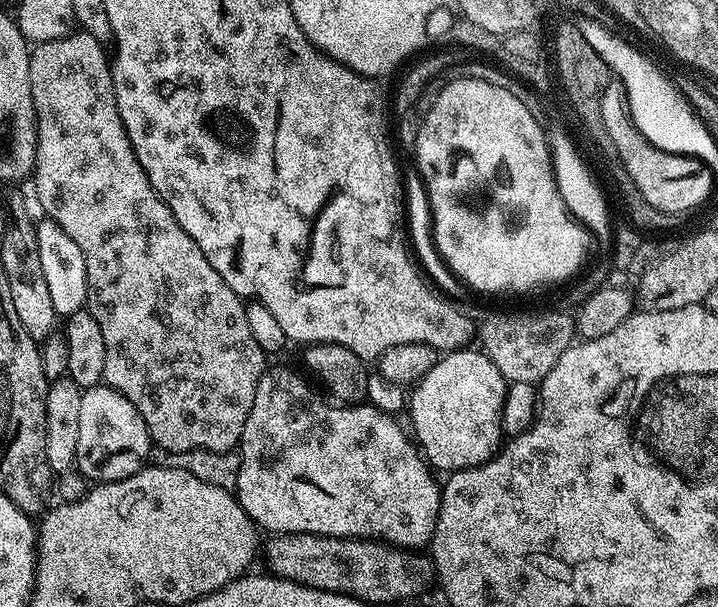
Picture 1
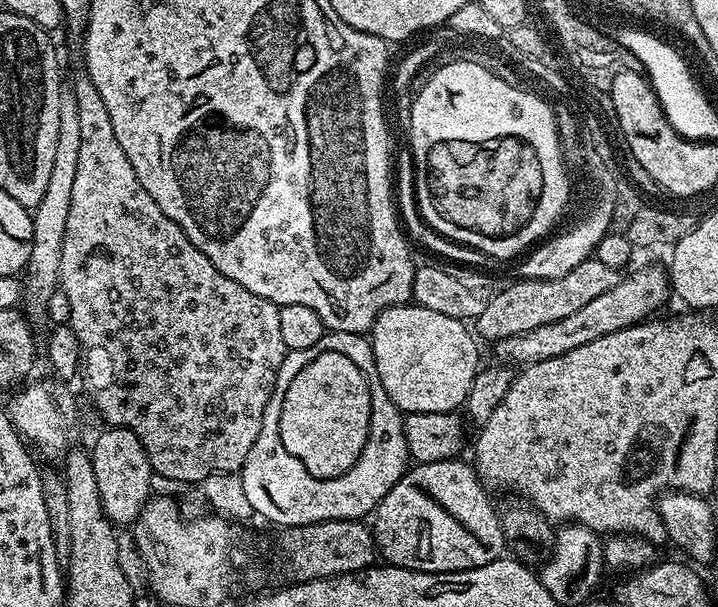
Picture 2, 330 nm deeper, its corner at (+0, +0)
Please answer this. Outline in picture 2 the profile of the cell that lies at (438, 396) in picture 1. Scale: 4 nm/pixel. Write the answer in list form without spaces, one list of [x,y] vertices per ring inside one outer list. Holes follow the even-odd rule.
[[[409,302],[390,306],[378,314],[372,323],[370,333],[378,378],[390,394],[390,402],[398,406],[401,412],[454,412],[465,403],[470,394],[471,383],[476,372],[482,367],[480,348],[473,329],[458,318],[450,318],[446,314],[438,314],[434,310],[426,310],[426,306]]]

